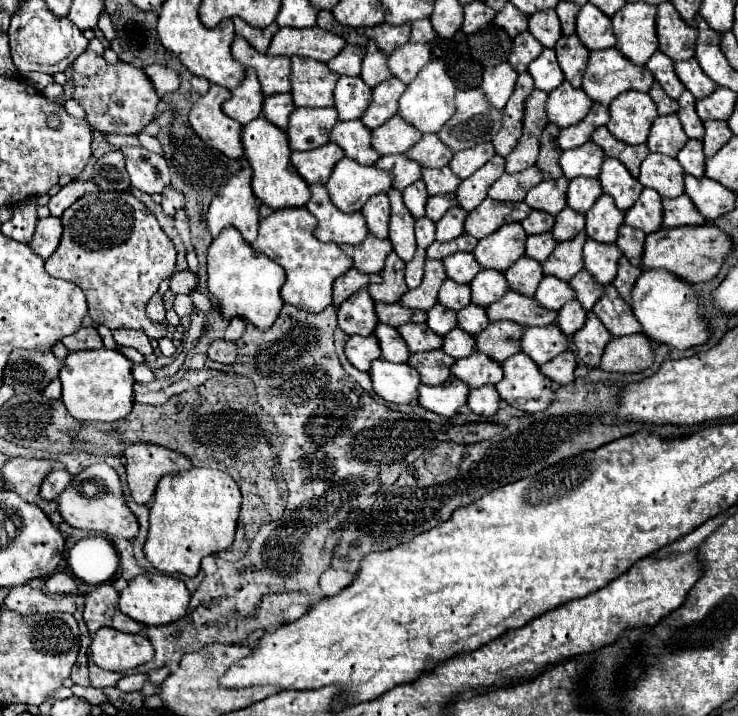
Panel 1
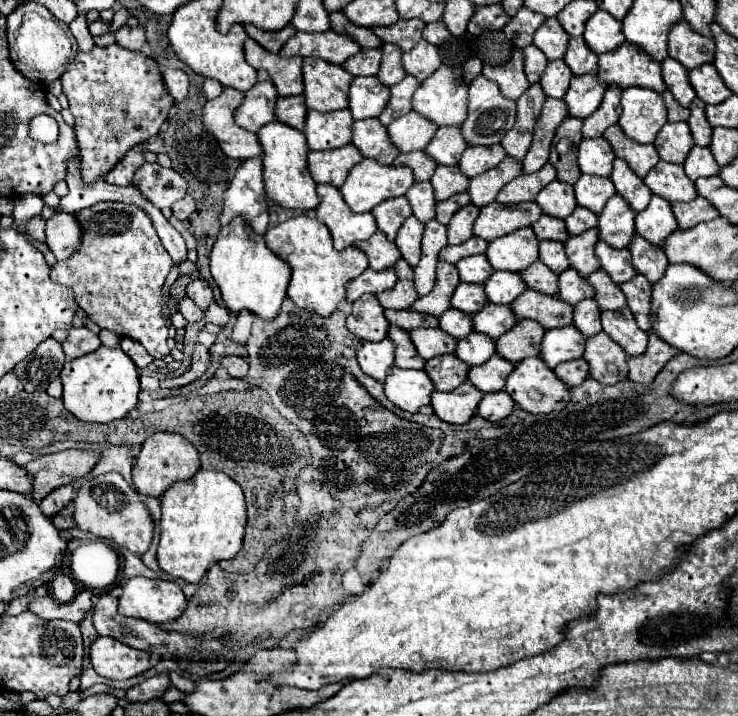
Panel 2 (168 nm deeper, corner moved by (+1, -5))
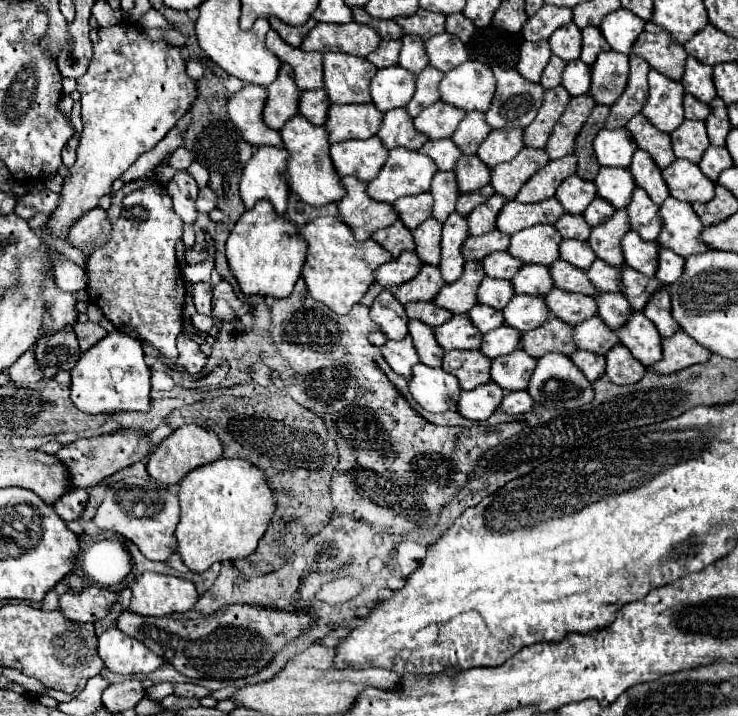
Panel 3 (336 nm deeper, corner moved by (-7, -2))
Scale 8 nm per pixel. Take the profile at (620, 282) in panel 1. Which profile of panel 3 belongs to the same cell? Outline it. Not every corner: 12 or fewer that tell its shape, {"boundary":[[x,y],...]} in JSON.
{"boundary":[[665,288],[651,296],[643,314],[661,336],[679,330]]}

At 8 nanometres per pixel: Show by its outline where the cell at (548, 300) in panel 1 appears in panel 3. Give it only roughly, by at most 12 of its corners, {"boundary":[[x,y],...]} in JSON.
{"boundary":[[595,260],[587,278],[597,292],[619,292],[617,268]]}

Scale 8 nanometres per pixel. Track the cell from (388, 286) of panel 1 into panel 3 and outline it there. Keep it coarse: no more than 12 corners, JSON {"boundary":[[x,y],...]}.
{"boundary":[[423,264],[411,282],[397,286],[399,304],[429,302],[443,288],[437,266]]}

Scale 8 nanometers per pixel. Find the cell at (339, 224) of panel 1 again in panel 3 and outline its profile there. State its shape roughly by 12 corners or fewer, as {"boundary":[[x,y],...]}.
{"boundary":[[341,178],[339,218],[357,240],[397,220],[391,204],[373,202],[365,182]]}

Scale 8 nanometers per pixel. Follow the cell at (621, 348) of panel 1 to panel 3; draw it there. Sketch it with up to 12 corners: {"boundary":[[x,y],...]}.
{"boundary":[[683,330],[663,338],[663,358],[651,368],[673,374],[705,362],[709,350]]}

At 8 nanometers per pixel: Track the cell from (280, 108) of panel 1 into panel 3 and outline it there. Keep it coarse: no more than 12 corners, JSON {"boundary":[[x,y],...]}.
{"boundary":[[305,90],[299,114],[323,126],[327,118],[325,90]]}

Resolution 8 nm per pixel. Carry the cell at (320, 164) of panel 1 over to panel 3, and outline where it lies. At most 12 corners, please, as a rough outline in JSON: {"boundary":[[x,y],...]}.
{"boundary":[[377,136],[331,144],[339,176],[371,182],[387,152]]}

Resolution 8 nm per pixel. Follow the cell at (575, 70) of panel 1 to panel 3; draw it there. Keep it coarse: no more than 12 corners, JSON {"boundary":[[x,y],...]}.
{"boundary":[[597,26],[583,32],[583,50],[579,58],[591,66],[609,44],[601,38]]}

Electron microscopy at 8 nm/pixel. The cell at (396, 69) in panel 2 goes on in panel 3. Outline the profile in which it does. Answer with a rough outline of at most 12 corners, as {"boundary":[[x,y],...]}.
{"boundary":[[403,36],[399,66],[419,74],[427,66],[423,40]]}

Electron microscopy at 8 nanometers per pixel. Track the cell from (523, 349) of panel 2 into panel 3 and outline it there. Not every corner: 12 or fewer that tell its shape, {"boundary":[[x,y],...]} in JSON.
{"boundary":[[549,318],[521,336],[533,358],[573,354],[571,326]]}

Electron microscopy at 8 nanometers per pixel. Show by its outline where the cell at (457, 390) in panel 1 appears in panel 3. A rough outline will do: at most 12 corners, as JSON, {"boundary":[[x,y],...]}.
{"boundary":[[495,382],[463,390],[457,412],[487,420],[505,392]]}

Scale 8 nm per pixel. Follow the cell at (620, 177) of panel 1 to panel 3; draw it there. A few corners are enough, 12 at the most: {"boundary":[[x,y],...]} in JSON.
{"boundary":[[637,150],[629,172],[661,206],[669,188],[649,154]]}

